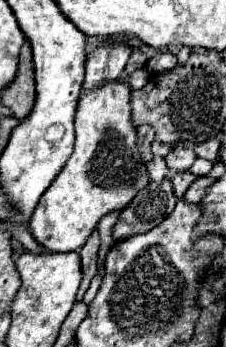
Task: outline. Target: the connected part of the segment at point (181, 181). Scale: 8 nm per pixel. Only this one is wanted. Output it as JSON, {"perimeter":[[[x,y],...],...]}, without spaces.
{"perimeter":[[[176,172],[174,174],[174,178],[172,178],[172,184],[174,184],[174,194],[180,198],[180,196],[184,196],[184,192],[188,190],[188,186],[192,184],[196,180],[196,176],[192,174],[192,172]]]}

